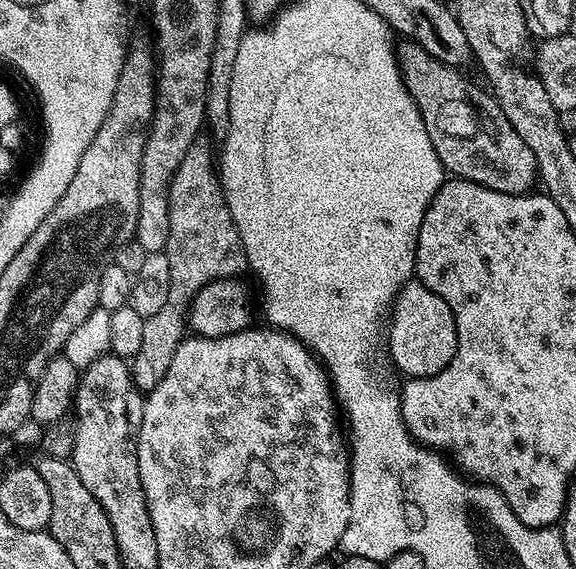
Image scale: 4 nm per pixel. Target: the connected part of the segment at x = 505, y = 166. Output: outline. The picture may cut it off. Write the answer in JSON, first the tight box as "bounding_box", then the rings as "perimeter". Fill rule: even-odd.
{"bounding_box":[396,42,538,195],"perimeter":[[[402,42],[402,45],[397,45],[396,55],[404,86],[410,97],[418,104],[422,121],[428,130],[428,138],[447,173],[459,180],[471,180],[488,190],[496,190],[500,194],[527,195],[533,189],[530,187],[538,180],[536,158],[532,150],[524,146],[524,138],[520,138],[520,134],[512,130],[512,122],[504,118],[504,110],[500,110],[498,99],[485,87],[482,89],[480,85],[473,84],[462,73],[465,71],[459,70],[453,64],[441,64],[419,44]]]}

